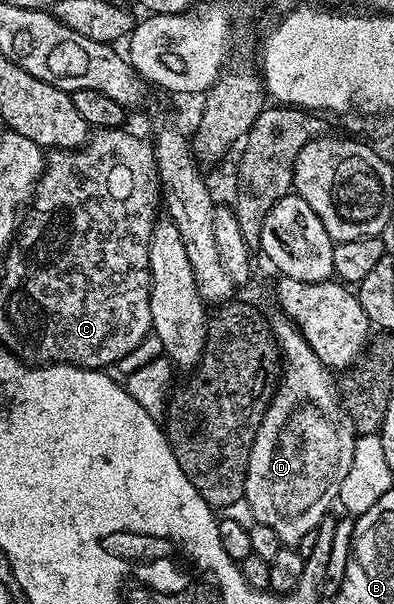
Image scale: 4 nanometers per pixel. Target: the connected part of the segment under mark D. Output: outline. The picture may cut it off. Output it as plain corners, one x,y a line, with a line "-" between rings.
283,317
273,318
271,320
272,335
276,339
276,346
279,354
282,356
282,374
279,376
278,382
275,384
272,392
272,401
269,403
266,413
262,417
260,427
256,431
255,437
252,438
252,452
250,453
250,461
248,462
248,472
246,473
246,481
244,482
244,499
248,507
252,510
252,519
262,525
270,525
270,529
274,529
274,533
278,533
281,544
284,545
300,545
304,538
307,540
309,536
315,532
326,516
328,511
337,502
340,494
340,486
346,477
346,473
350,473
350,460
354,457
354,445
357,441
357,434
352,429
350,417
342,409
342,400
338,394
338,383
334,378
333,372
325,367
324,362
314,353
314,349
310,349
310,345
302,337
302,333
290,322
289,319

